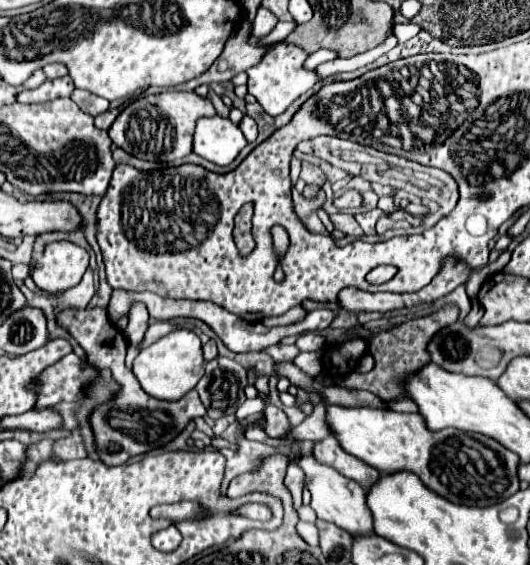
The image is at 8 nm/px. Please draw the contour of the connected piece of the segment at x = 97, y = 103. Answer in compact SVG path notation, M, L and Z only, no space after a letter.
M73 90L71 100L73 100L83 112L87 112L87 114L91 114L91 116L97 116L97 114L101 114L101 112L105 112L105 110L109 108L109 102L107 102L105 98L99 98L99 96L95 96L95 94L87 92L87 90Z

